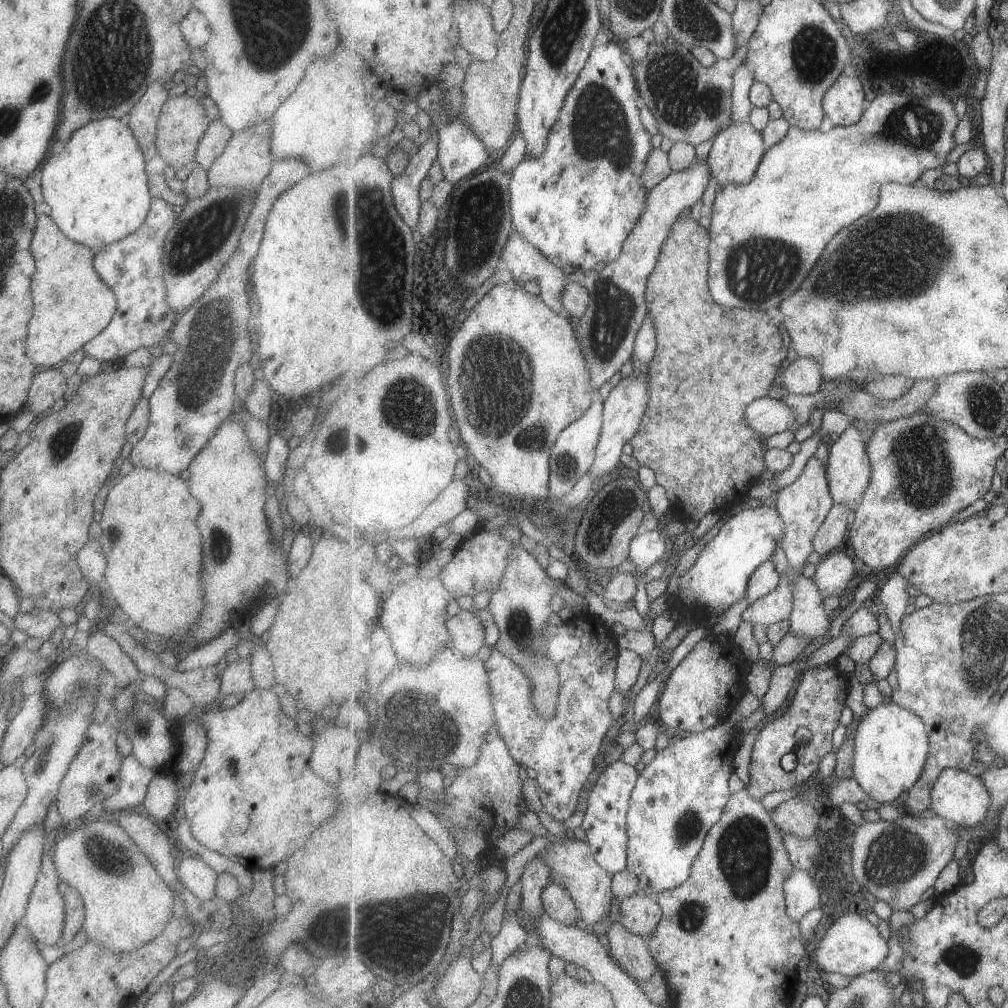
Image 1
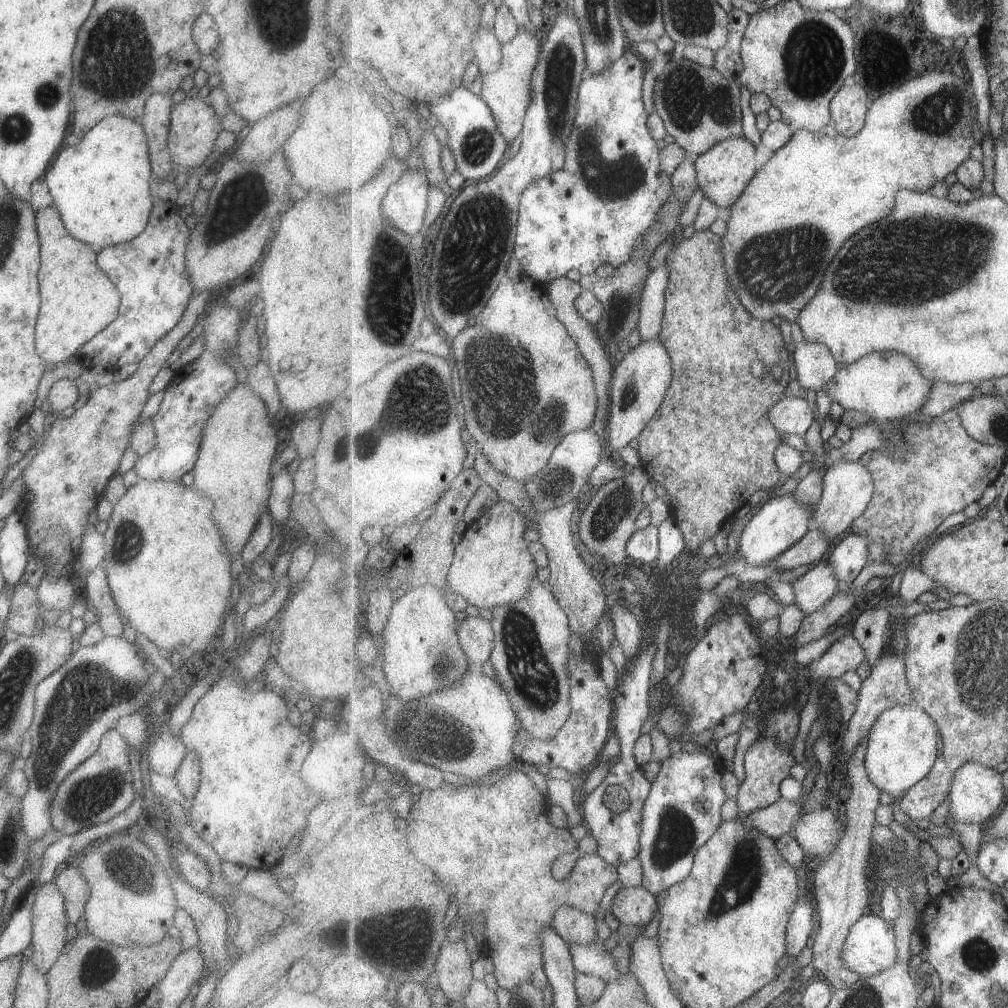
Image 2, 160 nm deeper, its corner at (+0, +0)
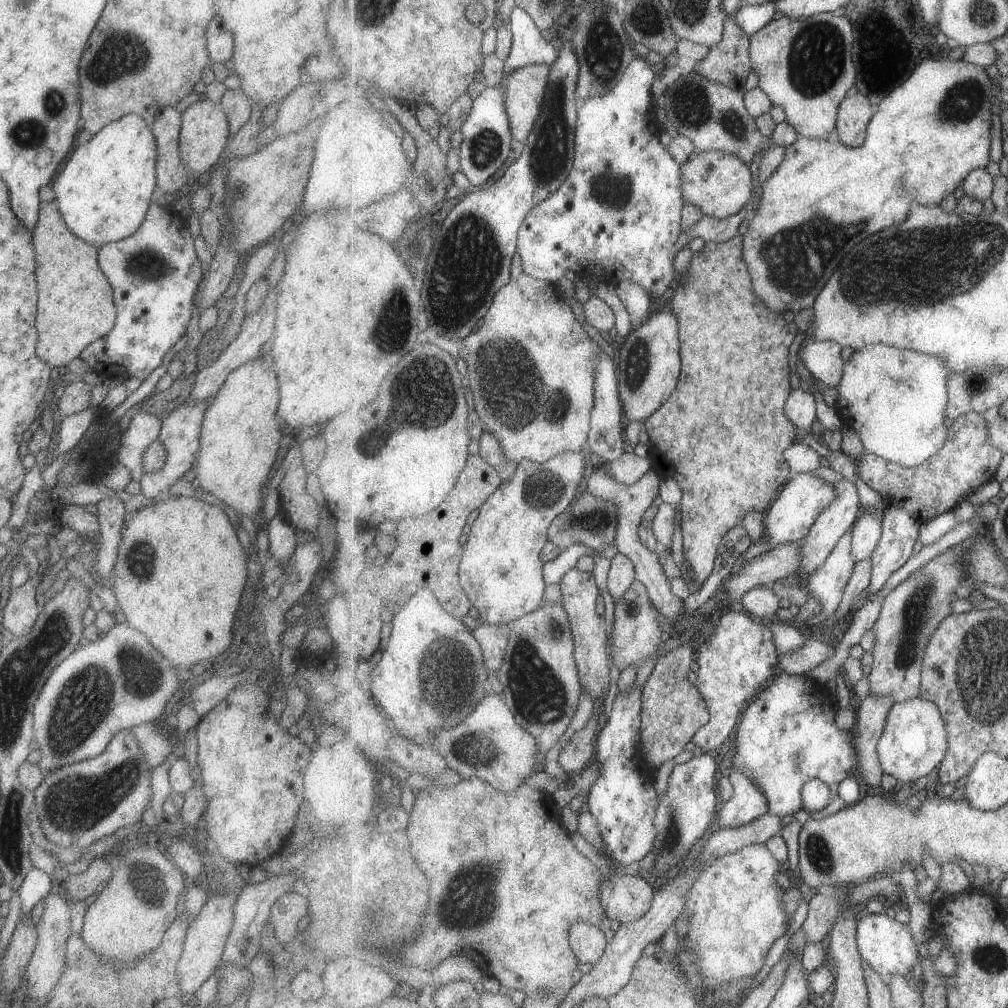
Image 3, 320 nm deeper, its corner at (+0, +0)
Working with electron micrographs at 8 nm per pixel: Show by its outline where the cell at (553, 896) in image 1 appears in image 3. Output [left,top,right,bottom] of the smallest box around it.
[569,921,607,966]

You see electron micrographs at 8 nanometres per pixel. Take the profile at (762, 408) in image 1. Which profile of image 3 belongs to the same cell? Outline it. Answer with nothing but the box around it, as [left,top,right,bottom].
[787,385,818,430]

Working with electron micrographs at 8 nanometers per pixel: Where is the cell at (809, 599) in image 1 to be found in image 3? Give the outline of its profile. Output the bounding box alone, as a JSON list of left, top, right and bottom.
[804,531,856,617]

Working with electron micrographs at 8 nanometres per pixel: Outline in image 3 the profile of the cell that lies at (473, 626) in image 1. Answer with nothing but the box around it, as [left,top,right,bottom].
[472,624,509,670]

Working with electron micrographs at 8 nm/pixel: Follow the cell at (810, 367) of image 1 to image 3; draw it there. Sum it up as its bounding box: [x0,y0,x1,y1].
[795,341,843,386]

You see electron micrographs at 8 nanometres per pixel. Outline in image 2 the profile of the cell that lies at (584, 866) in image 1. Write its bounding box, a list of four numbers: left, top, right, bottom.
[407,763,620,990]

